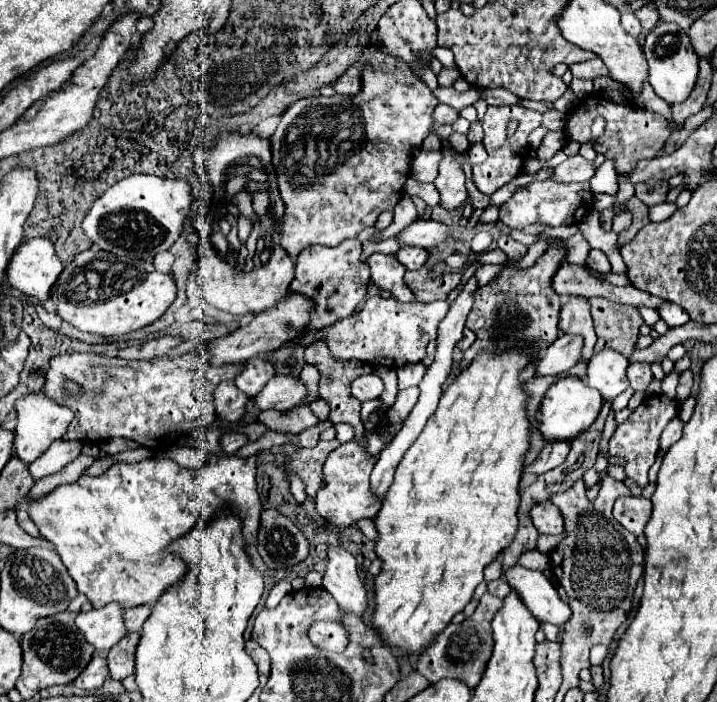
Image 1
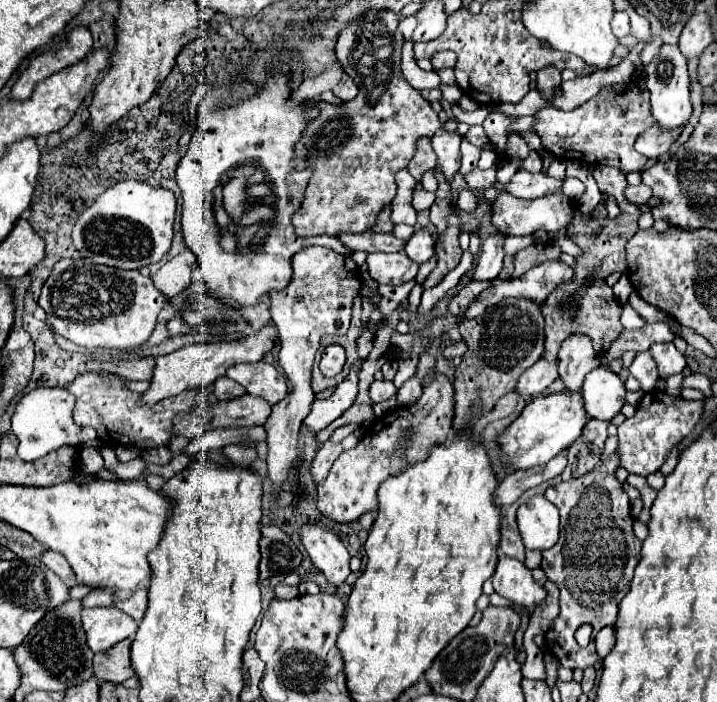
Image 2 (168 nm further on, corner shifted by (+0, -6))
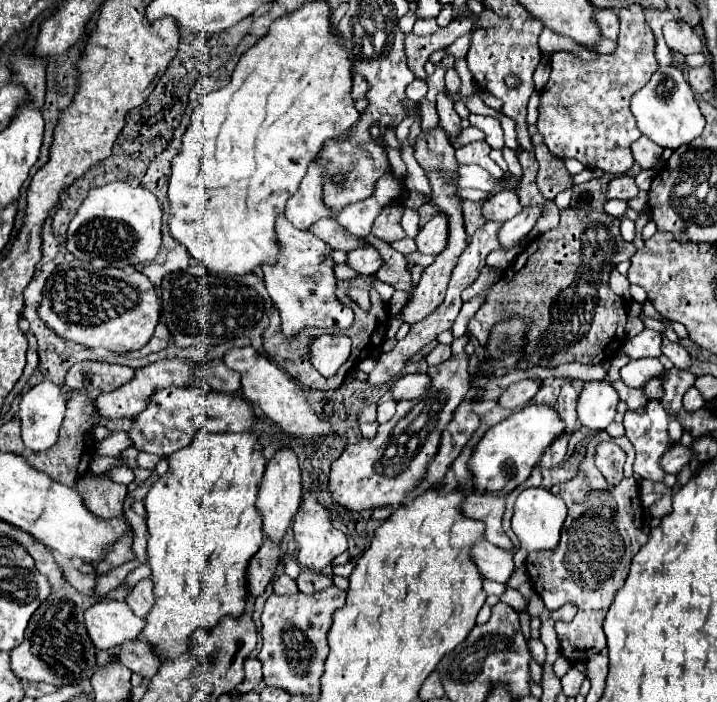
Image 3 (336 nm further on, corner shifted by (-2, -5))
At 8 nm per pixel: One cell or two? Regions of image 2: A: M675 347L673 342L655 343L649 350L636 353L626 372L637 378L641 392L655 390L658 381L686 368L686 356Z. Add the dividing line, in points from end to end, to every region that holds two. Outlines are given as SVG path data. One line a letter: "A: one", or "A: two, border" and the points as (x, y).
A: two, border (649, 349), (657, 373), (662, 378)

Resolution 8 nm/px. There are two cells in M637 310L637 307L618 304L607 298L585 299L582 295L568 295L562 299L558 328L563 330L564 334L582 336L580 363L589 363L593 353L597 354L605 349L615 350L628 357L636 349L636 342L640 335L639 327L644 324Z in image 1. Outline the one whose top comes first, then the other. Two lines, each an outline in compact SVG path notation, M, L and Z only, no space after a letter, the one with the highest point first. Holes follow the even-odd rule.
M568 295L562 299L558 328L564 334L582 336L583 347L580 363L589 363L594 353L596 333L590 304L582 295Z
M586 298L595 329L594 353L601 350L615 350L628 357L636 349L639 327L644 324L637 307L618 304L607 298Z

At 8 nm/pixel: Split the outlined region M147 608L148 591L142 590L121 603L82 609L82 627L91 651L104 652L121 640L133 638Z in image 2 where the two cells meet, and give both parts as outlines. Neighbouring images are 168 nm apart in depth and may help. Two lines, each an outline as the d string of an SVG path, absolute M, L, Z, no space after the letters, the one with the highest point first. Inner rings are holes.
M142 590L137 592L136 595L130 596L129 600L116 603L115 605L119 610L131 616L132 620L141 623L141 620L145 617L145 612L147 612L148 608L148 591Z
M115 604L82 609L80 615L87 645L93 653L104 652L121 640L133 638L138 630L138 622Z

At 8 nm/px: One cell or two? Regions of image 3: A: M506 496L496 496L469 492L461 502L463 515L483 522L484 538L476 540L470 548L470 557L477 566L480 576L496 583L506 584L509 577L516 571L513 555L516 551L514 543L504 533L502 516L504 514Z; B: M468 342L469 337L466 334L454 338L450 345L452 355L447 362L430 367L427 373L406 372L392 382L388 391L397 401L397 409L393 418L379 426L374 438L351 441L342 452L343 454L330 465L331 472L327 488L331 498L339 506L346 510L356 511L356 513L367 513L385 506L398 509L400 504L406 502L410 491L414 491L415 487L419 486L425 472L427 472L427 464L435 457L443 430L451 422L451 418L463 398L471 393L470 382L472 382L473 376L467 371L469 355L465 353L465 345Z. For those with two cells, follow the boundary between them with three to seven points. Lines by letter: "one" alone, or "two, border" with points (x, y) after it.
A: two, border (483, 538), (496, 546), (513, 552)
B: two, border (427, 372), (431, 384), (425, 392), (417, 398), (397, 401)

